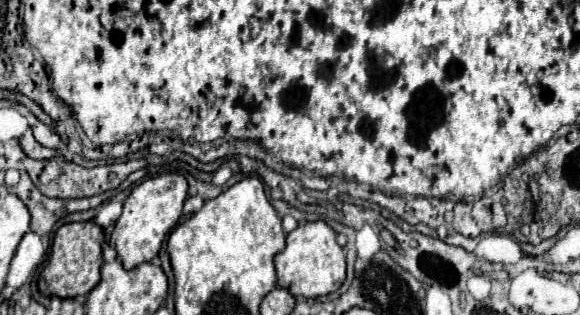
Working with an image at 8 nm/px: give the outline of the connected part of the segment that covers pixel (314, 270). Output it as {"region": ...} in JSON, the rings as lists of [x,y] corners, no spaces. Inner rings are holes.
{"region":[[[304,221],[286,237],[286,247],[274,257],[274,267],[278,275],[278,285],[288,289],[292,295],[302,295],[306,299],[324,297],[340,289],[346,279],[346,253],[336,243],[336,231],[318,221]]]}

